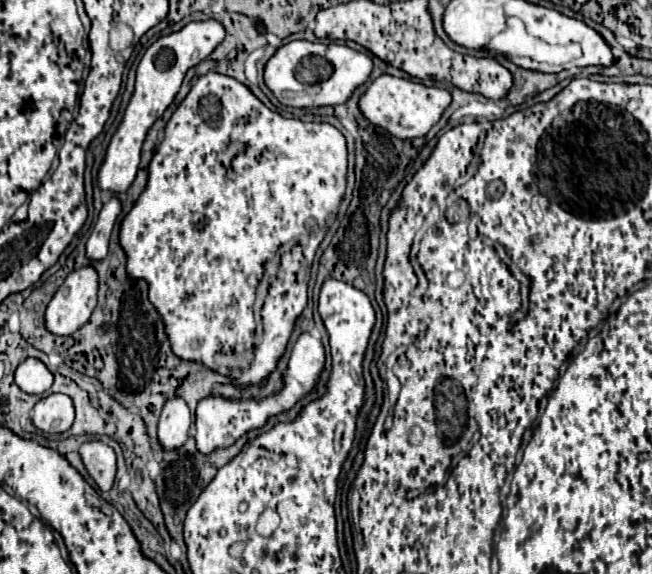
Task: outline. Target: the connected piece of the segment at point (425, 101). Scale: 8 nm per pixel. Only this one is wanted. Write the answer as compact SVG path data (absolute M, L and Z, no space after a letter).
M384 73L368 85L368 89L364 91L364 95L358 101L358 107L370 123L386 129L388 133L392 133L398 139L412 139L412 137L426 135L432 129L432 125L440 119L444 109L450 105L450 101L452 101L452 97L446 89L426 87L424 83L408 81L408 79L392 77L392 75Z

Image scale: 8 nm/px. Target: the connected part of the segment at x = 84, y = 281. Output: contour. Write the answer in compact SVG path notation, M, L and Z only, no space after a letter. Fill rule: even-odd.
M92 265L72 271L46 309L46 327L54 335L72 335L96 307L98 273Z

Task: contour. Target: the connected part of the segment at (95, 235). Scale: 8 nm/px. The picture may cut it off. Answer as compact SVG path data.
M112 197L108 203L104 203L104 207L98 215L98 221L96 221L96 225L90 233L90 239L86 243L86 255L92 261L98 261L98 259L106 257L110 235L112 235L112 229L116 225L116 219L118 219L120 211L122 211L122 201L118 197Z

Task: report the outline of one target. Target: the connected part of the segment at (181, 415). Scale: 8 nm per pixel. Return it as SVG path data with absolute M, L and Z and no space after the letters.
M180 395L166 399L160 421L158 421L158 439L164 449L178 449L188 439L188 427L192 423L190 409Z

